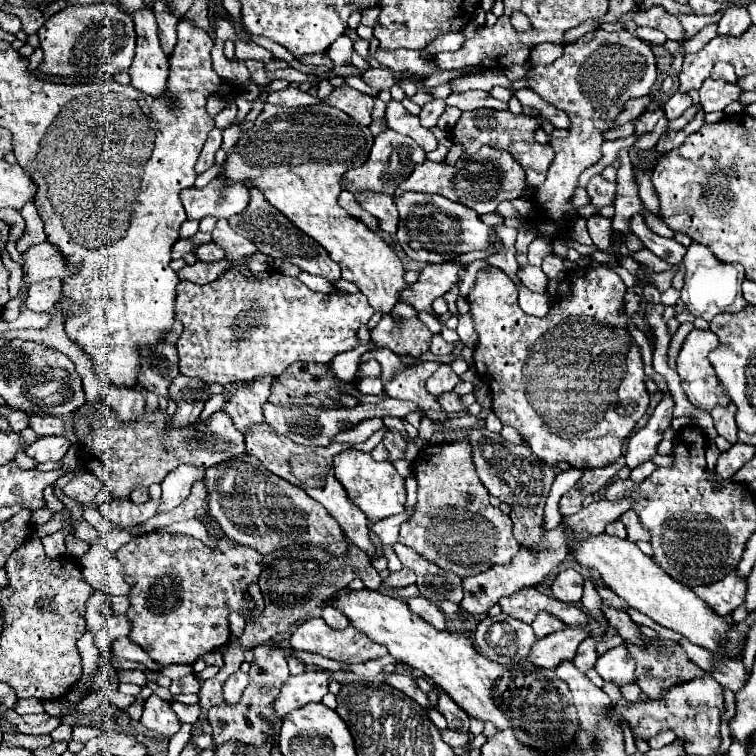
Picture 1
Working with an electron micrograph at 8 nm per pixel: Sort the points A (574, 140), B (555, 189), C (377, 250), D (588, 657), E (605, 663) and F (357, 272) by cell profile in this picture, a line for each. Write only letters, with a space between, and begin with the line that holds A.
A B
C F
D
E

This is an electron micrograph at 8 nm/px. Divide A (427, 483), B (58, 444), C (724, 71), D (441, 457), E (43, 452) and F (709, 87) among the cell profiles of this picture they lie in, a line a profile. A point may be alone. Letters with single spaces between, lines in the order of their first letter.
A D
B E
C
F

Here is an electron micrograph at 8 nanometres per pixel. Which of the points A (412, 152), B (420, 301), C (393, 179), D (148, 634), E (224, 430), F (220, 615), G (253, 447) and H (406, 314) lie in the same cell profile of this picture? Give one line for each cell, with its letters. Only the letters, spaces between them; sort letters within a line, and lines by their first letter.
A C
B
D F
E
G
H

